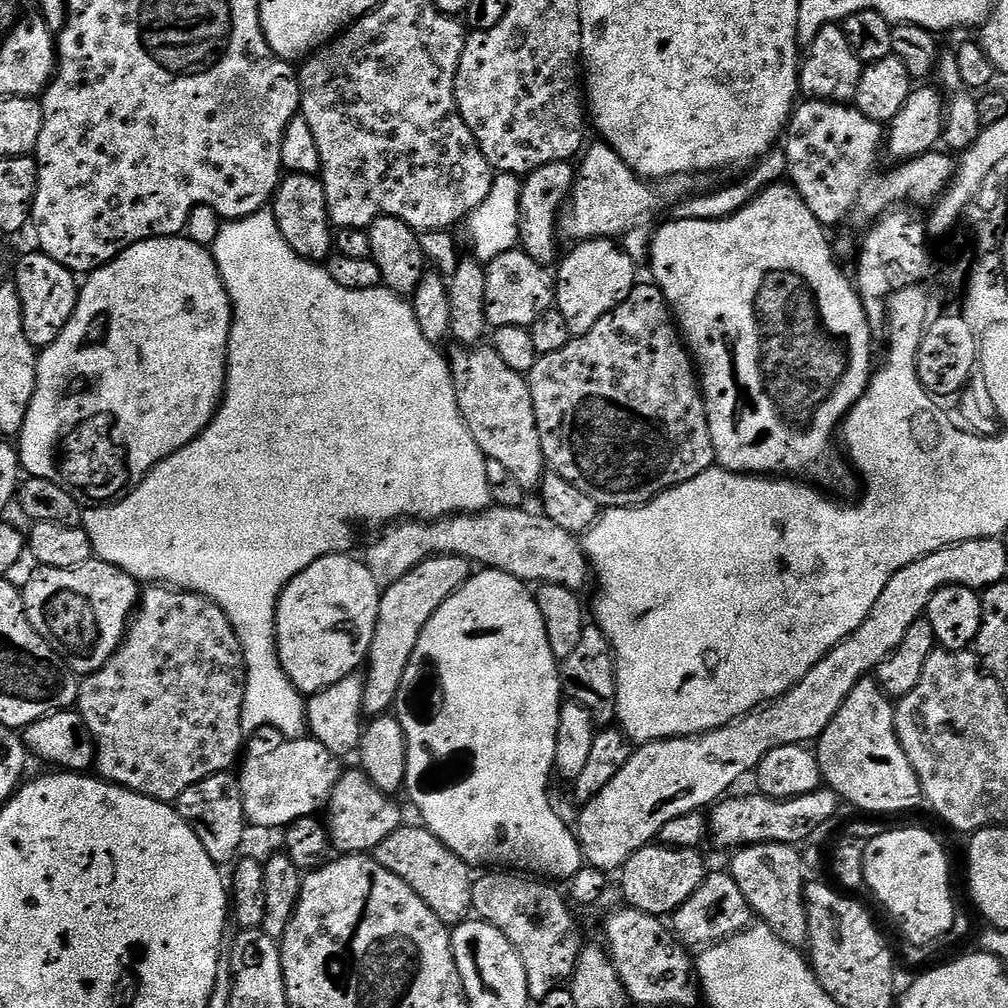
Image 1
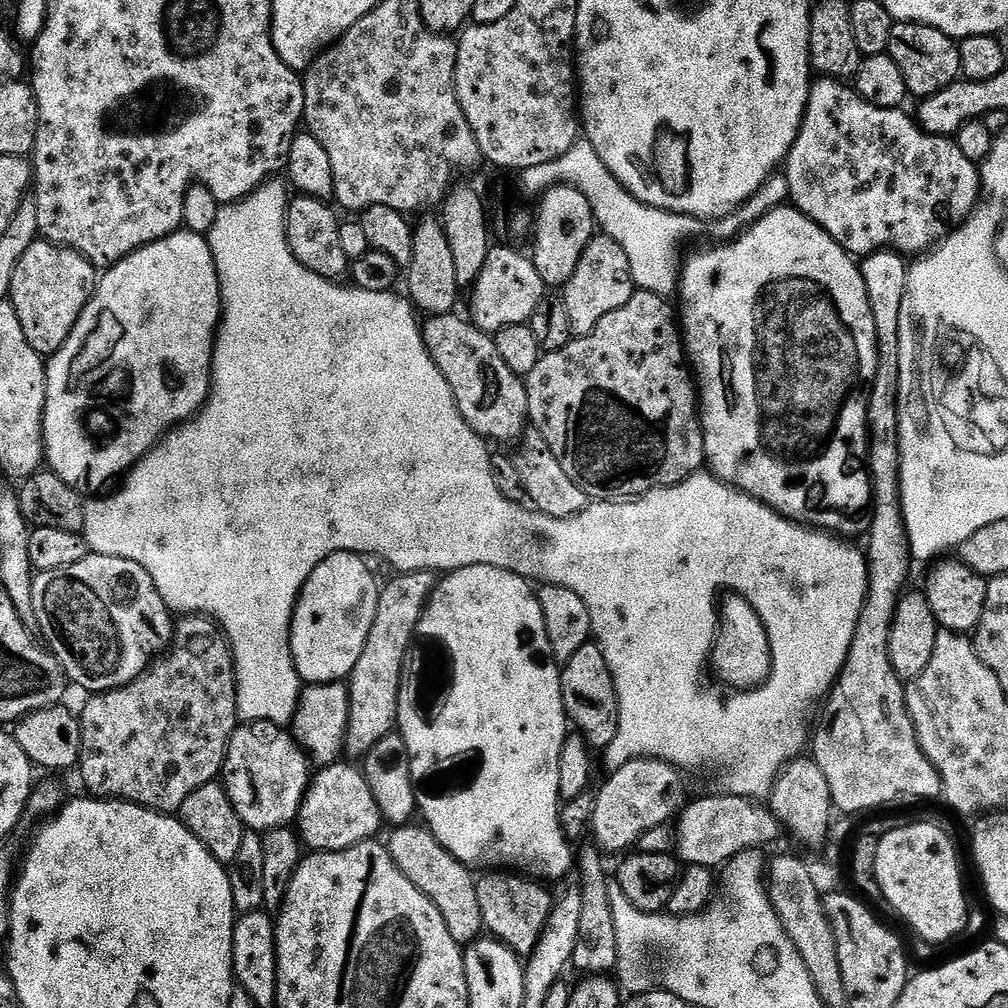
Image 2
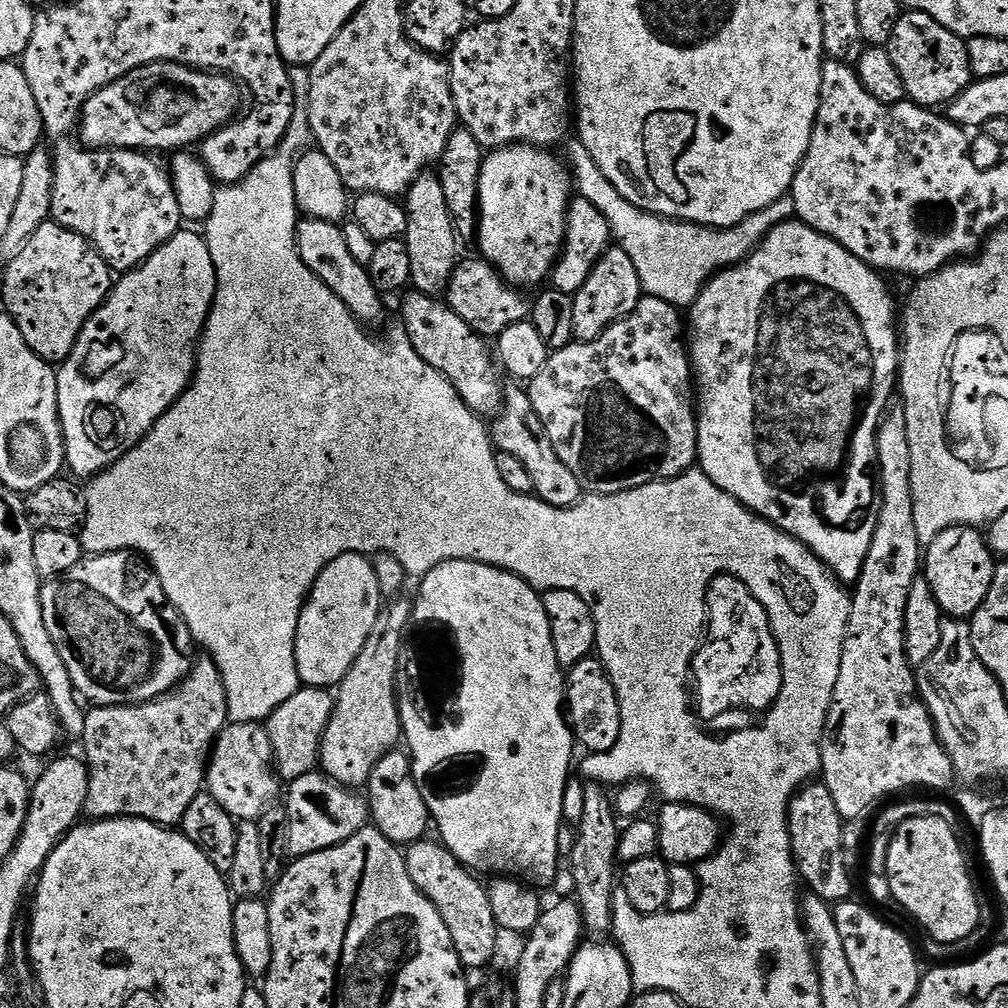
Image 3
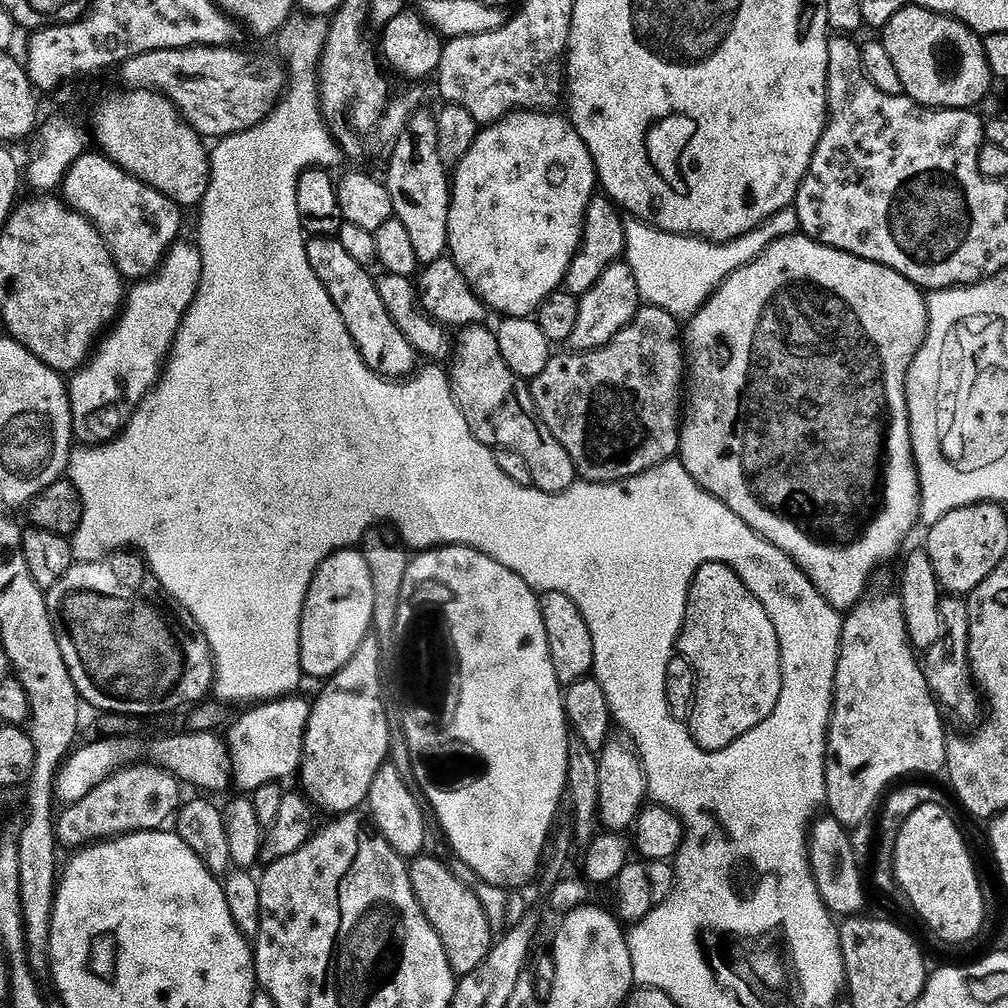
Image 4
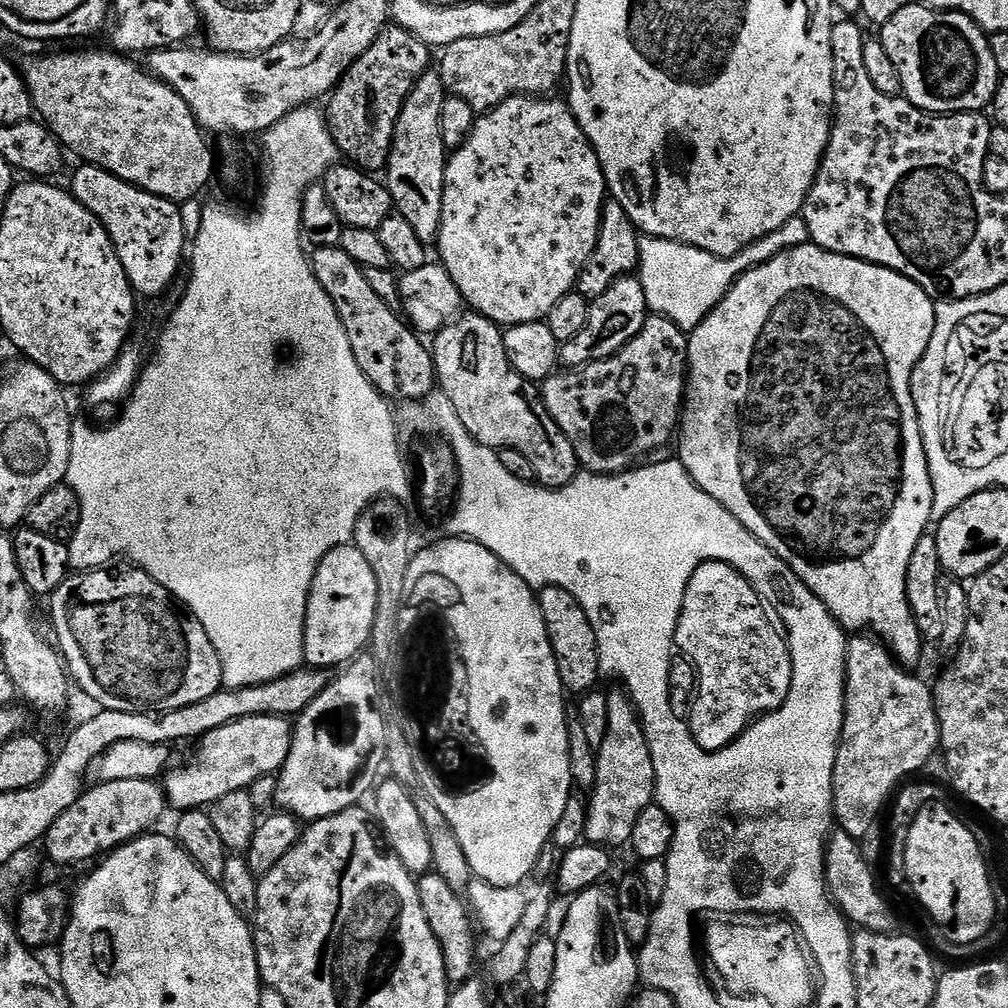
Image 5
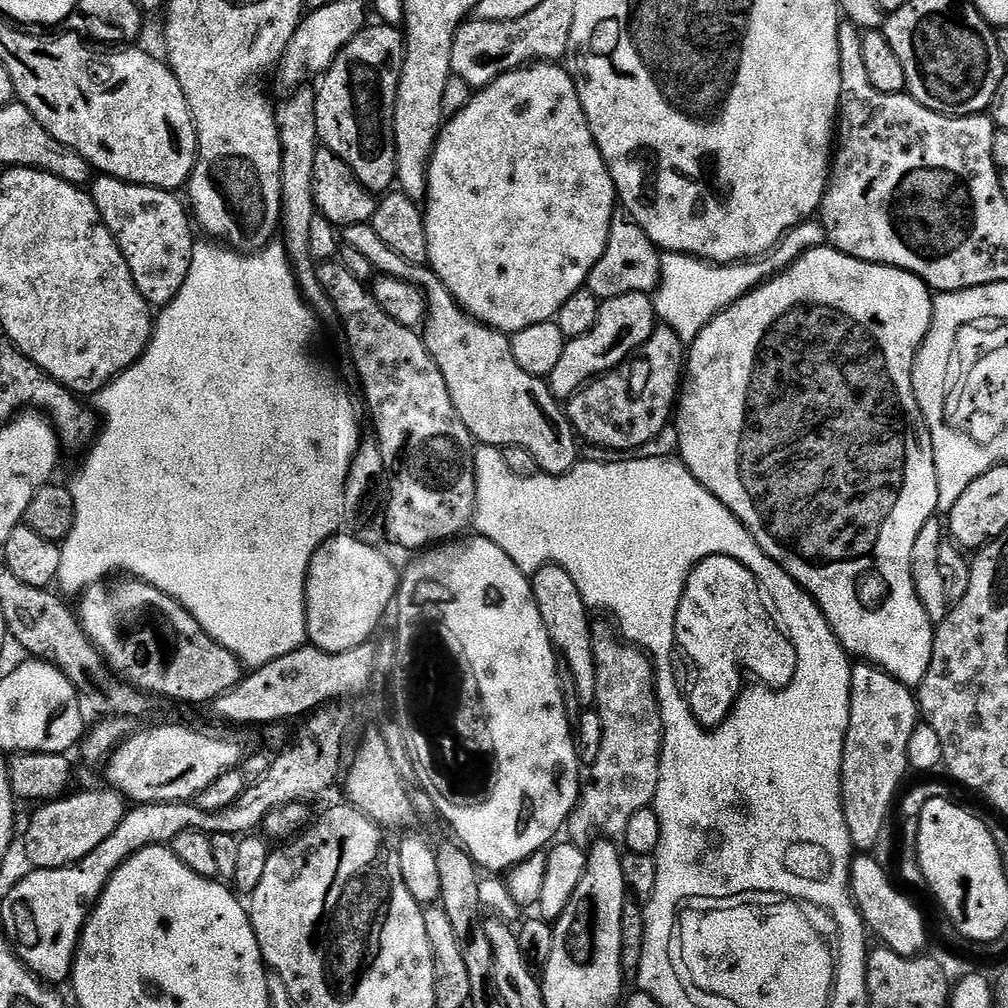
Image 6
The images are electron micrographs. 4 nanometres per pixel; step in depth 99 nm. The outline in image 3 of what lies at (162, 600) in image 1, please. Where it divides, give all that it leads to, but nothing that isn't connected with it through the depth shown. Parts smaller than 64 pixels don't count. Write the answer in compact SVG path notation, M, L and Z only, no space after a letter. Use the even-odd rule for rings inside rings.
M197 659L183 684L148 704L92 706L84 717L83 755L90 769L84 816L93 820L149 820L151 824L176 826L186 814L186 806L201 795L206 784L206 757L216 737L229 723L228 695L215 659Z

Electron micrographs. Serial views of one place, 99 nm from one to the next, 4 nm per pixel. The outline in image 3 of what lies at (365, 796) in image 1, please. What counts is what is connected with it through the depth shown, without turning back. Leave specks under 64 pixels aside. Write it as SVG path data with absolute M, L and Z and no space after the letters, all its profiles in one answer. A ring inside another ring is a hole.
M313 770L307 772L305 776L302 778L298 778L297 780L291 781L287 785L286 788L286 796L288 792L288 801L286 801L286 807L288 809L288 854L289 857L295 858L297 856L305 856L306 854L314 854L318 850L326 850L330 846L338 846L342 842L346 840L346 838L350 838L354 834L358 832L358 830L362 830L370 820L370 805L365 799L363 795L359 791L345 788L344 785L337 782L337 780L332 780L329 776L324 775L323 771Z

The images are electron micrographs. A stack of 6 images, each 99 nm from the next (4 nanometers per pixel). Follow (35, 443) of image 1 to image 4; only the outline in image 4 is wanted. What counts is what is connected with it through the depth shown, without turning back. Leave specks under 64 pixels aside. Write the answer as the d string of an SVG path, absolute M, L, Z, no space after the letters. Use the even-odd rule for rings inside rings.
M177 242L169 248L160 269L127 293L118 319L95 345L91 359L70 380L72 431L81 445L111 444L131 424L140 405L162 379L181 321L191 311L203 278L204 262L199 247L195 243Z

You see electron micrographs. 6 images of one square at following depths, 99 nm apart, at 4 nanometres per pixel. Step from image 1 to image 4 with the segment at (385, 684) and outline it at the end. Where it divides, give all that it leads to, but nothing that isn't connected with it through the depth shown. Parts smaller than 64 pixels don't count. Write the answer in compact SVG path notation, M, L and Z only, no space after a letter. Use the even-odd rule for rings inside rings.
M375 639L365 640L342 671L323 685L324 693L314 700L304 739L303 787L317 803L326 804L335 814L355 813L359 809L356 807L367 801L378 770L390 760L389 705L385 685L380 685L380 644Z

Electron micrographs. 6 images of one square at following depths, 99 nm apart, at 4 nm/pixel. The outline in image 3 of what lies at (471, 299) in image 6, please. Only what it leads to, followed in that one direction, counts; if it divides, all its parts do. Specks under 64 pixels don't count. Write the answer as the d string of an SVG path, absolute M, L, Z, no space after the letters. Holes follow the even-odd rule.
M509 144L506 148L497 148L489 151L485 155L482 162L482 170L478 178L478 198L480 203L478 205L478 245L480 244L479 255L487 260L509 284L515 286L517 289L525 290L524 288L532 288L535 284L540 284L549 279L550 273L556 266L556 258L560 254L561 248L564 246L564 235L566 234L566 226L568 225L568 205L574 199L574 177L572 169L567 163L564 164L560 160L555 160L551 156L551 151L537 148L534 144Z

